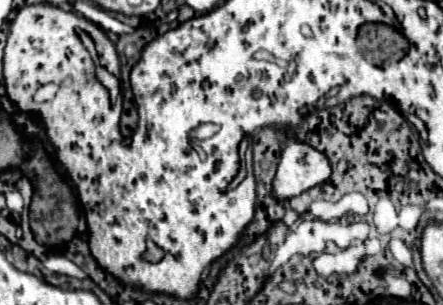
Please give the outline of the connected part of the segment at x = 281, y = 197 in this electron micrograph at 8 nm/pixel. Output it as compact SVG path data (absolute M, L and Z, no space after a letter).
M286 139L270 195L276 201L288 201L306 189L324 183L330 173L330 163L320 151L294 139Z

